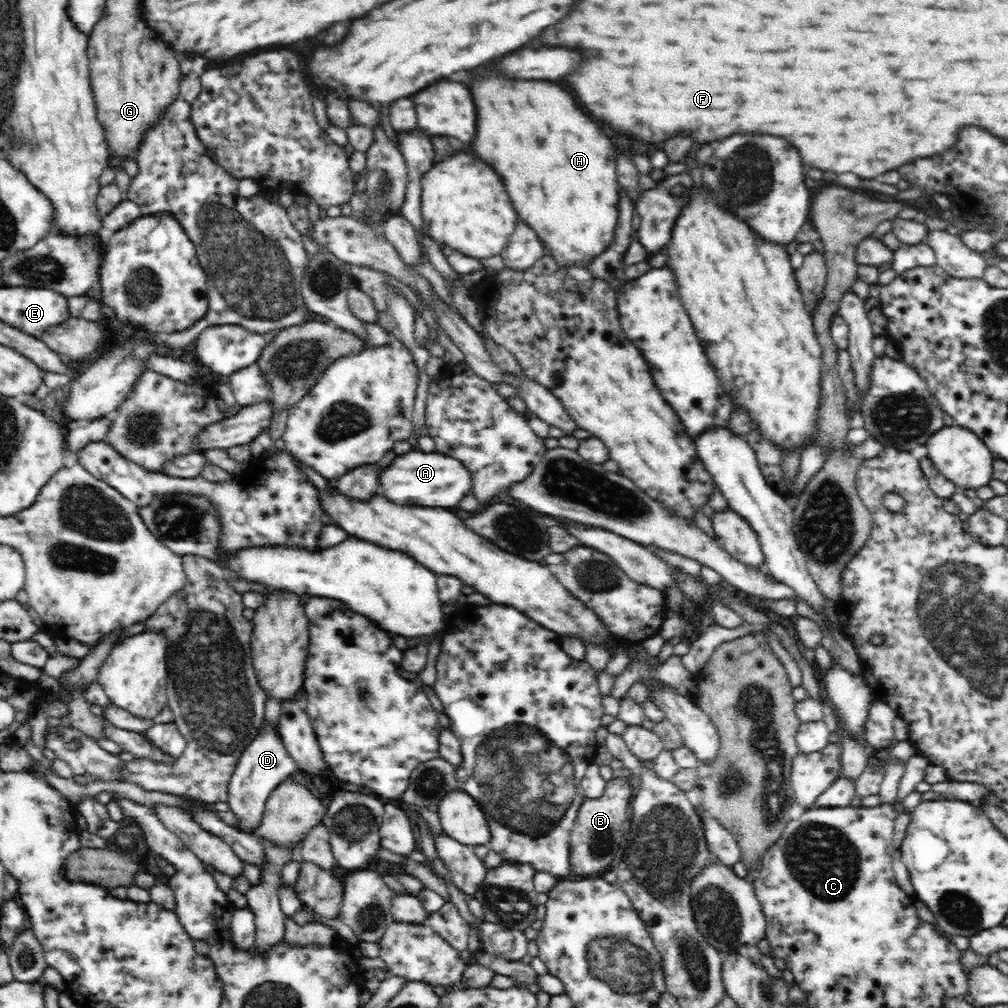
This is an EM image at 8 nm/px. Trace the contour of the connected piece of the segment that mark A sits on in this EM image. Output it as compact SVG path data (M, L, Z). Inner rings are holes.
M419 449L396 456L388 466L379 469L378 481L380 481L380 491L383 492L384 496L388 496L388 499L394 501L394 503L430 505L430 507L452 508L452 510L457 510L460 501L464 499L464 496L466 496L466 494L470 492L470 488L472 488L470 472L464 468L464 464L462 464L460 459L436 451L426 453Z

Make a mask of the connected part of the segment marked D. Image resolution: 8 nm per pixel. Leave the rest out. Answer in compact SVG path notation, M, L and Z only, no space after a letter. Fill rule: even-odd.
M266 720L264 726L259 728L248 746L244 748L244 752L241 752L240 760L238 760L232 780L230 780L227 802L230 805L230 811L241 823L241 826L236 828L244 833L256 831L264 816L265 800L268 800L272 790L276 788L276 784L282 784L286 776L292 775L292 772L297 770L295 760L289 756L289 750L284 745L281 734L278 734L272 728L272 724Z

